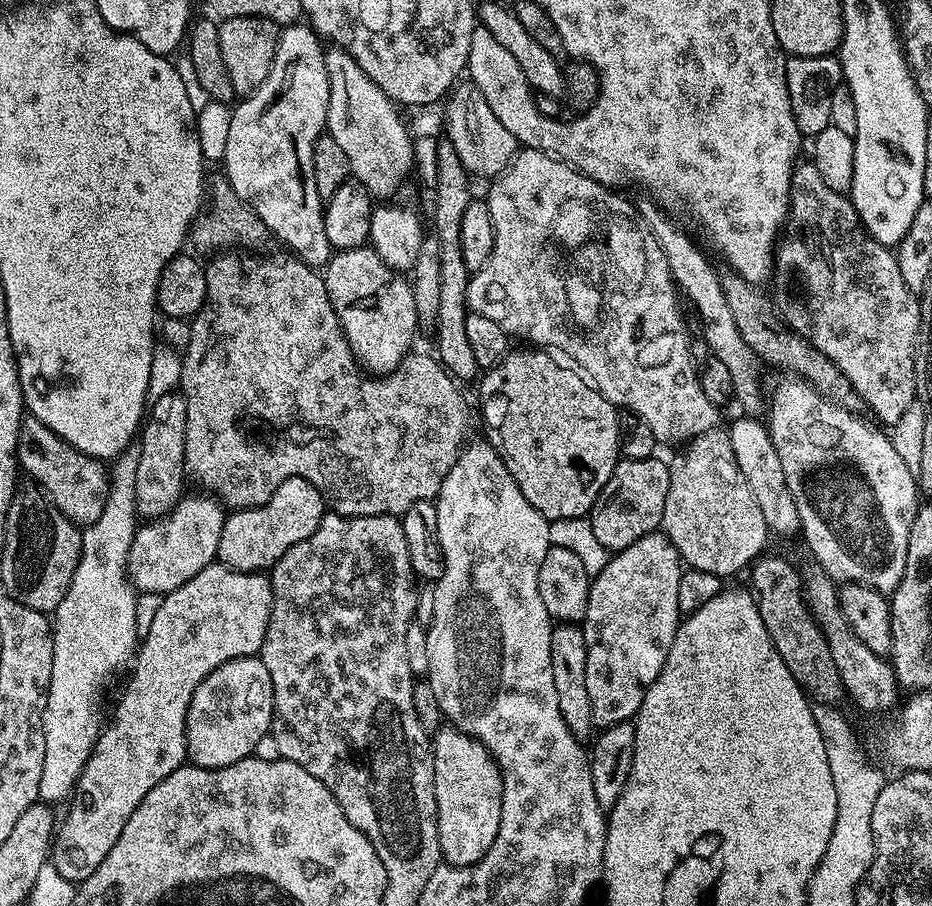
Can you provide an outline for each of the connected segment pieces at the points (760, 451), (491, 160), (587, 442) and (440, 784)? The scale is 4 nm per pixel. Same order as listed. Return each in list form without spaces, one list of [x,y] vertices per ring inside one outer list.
[[[741,416],[728,428],[731,446],[734,449],[735,461],[738,462],[742,476],[746,478],[750,492],[757,499],[761,507],[762,516],[771,533],[782,536],[797,535],[800,532],[800,519],[797,506],[794,505],[790,492],[786,486],[785,475],[782,471],[782,462],[779,461],[778,452],[774,449],[772,439],[769,437],[767,427],[752,416]]]
[[[471,82],[457,83],[450,93],[447,104],[446,136],[455,146],[465,170],[473,177],[499,176],[512,163],[512,158],[518,151],[518,141],[514,134],[506,130],[506,126],[502,124],[490,102],[482,94],[482,90]]]
[[[532,346],[524,347],[528,348],[522,349],[521,352],[516,352],[516,350],[509,351],[503,360],[493,364],[491,368],[483,373],[484,381],[482,381],[482,376],[479,384],[481,383],[480,408],[484,411],[484,424],[490,431],[496,432],[497,441],[495,440],[495,443],[498,445],[500,455],[504,457],[504,465],[510,470],[514,482],[518,482],[522,494],[526,494],[526,502],[530,502],[530,506],[534,506],[534,510],[538,510],[550,522],[553,520],[561,520],[562,518],[574,518],[575,516],[587,517],[596,504],[596,500],[600,496],[600,491],[606,486],[606,482],[614,470],[616,461],[621,459],[620,417],[618,415],[618,409],[616,405],[609,402],[595,386],[589,383],[575,367],[572,367],[573,369],[563,368],[554,357],[547,356],[547,354],[552,355],[547,351],[537,350]]]
[[[442,726],[431,737],[434,762],[436,825],[443,863],[453,868],[477,864],[494,846],[502,822],[502,774],[496,759],[480,740],[467,736],[460,728]]]

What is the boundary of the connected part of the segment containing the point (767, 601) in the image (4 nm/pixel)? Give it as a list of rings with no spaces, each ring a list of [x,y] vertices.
[[[761,555],[751,565],[752,585],[750,585],[750,591],[758,606],[758,614],[762,614],[762,622],[768,631],[772,648],[778,650],[782,662],[786,662],[786,670],[790,670],[790,674],[794,674],[794,678],[799,682],[801,688],[815,703],[839,705],[841,703],[839,700],[843,701],[846,693],[840,684],[838,666],[834,666],[834,654],[830,654],[830,646],[822,634],[820,623],[810,614],[808,603],[804,600],[801,575],[792,569],[790,561],[783,560],[780,556],[768,555]]]

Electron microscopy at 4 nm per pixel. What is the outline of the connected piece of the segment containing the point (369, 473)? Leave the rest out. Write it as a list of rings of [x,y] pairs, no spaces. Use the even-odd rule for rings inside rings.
[[[225,250],[207,261],[206,298],[204,306],[191,321],[189,342],[182,349],[181,376],[178,385],[186,402],[186,438],[184,439],[184,466],[189,477],[201,484],[205,493],[211,494],[228,510],[257,508],[265,504],[286,482],[286,478],[301,476],[311,482],[324,497],[327,507],[340,516],[395,516],[399,517],[414,502],[435,501],[440,487],[460,457],[468,432],[468,408],[459,392],[457,381],[445,370],[435,355],[427,356],[419,350],[404,357],[392,372],[372,375],[362,370],[362,365],[352,352],[338,314],[328,297],[323,275],[295,255],[251,256],[248,250]]]

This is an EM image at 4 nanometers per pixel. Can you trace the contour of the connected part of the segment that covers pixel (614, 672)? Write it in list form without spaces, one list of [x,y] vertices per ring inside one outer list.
[[[657,530],[615,553],[591,581],[582,627],[586,638],[586,690],[590,693],[592,723],[597,729],[632,720],[642,706],[646,690],[658,678],[676,631],[680,629],[678,582],[681,571],[682,561],[675,546],[663,531]]]

